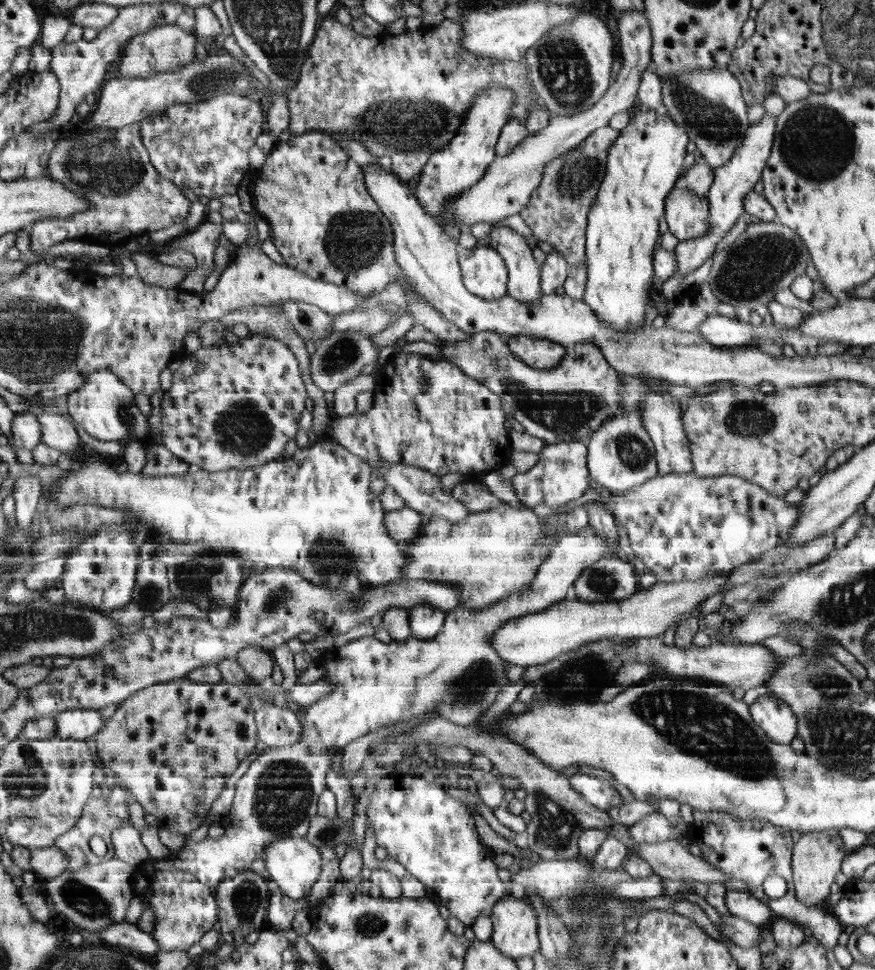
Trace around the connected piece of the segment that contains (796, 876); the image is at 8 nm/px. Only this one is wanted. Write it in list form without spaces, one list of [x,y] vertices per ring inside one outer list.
[[[837,830],[801,834],[793,848],[793,886],[797,888],[797,902],[813,908],[829,894],[833,878],[841,872],[841,860],[847,854]]]

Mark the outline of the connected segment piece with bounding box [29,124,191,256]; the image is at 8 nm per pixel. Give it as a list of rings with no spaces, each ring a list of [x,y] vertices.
[[[131,124],[117,132],[107,130],[75,138],[57,136],[49,174],[49,178],[63,182],[73,192],[89,196],[95,208],[73,218],[51,218],[35,224],[29,234],[33,256],[43,256],[51,246],[73,238],[85,238],[105,248],[133,244],[139,234],[151,236],[155,232],[165,232],[179,222],[183,224],[191,210],[191,202],[181,192],[181,186],[161,176],[153,166],[149,148],[143,142],[141,124]]]

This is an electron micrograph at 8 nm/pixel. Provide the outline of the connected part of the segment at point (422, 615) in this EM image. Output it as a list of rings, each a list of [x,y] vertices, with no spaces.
[[[419,604],[417,608],[409,610],[411,614],[411,626],[413,626],[413,638],[415,640],[431,640],[437,638],[445,630],[447,612],[439,610],[429,604]]]

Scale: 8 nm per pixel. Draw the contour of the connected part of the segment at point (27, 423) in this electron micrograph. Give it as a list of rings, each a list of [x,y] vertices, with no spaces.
[[[17,414],[11,422],[11,438],[9,438],[9,446],[13,450],[29,450],[33,452],[43,440],[43,432],[41,432],[41,422],[37,416],[33,414]]]

